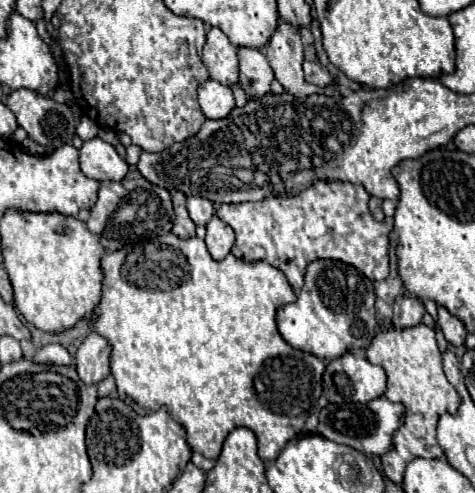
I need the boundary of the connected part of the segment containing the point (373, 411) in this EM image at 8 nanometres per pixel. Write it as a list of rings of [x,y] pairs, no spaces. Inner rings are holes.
[[[380,396],[368,404],[328,404],[318,414],[318,434],[338,444],[352,446],[366,456],[382,456],[394,448],[392,436],[404,424],[404,404],[390,402],[386,396]]]

